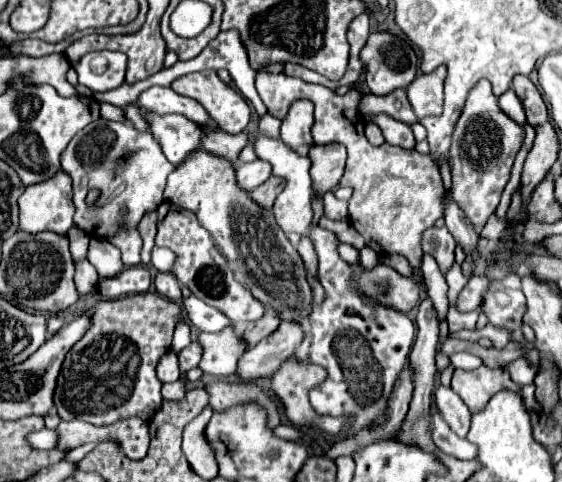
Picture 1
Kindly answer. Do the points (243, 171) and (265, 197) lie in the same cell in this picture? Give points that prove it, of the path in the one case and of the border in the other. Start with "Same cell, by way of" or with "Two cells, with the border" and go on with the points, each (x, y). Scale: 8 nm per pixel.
Two cells, with the border (249, 193), (251, 192), (251, 190), (254, 190), (255, 188), (261, 186), (261, 184), (264, 184), (272, 175)

